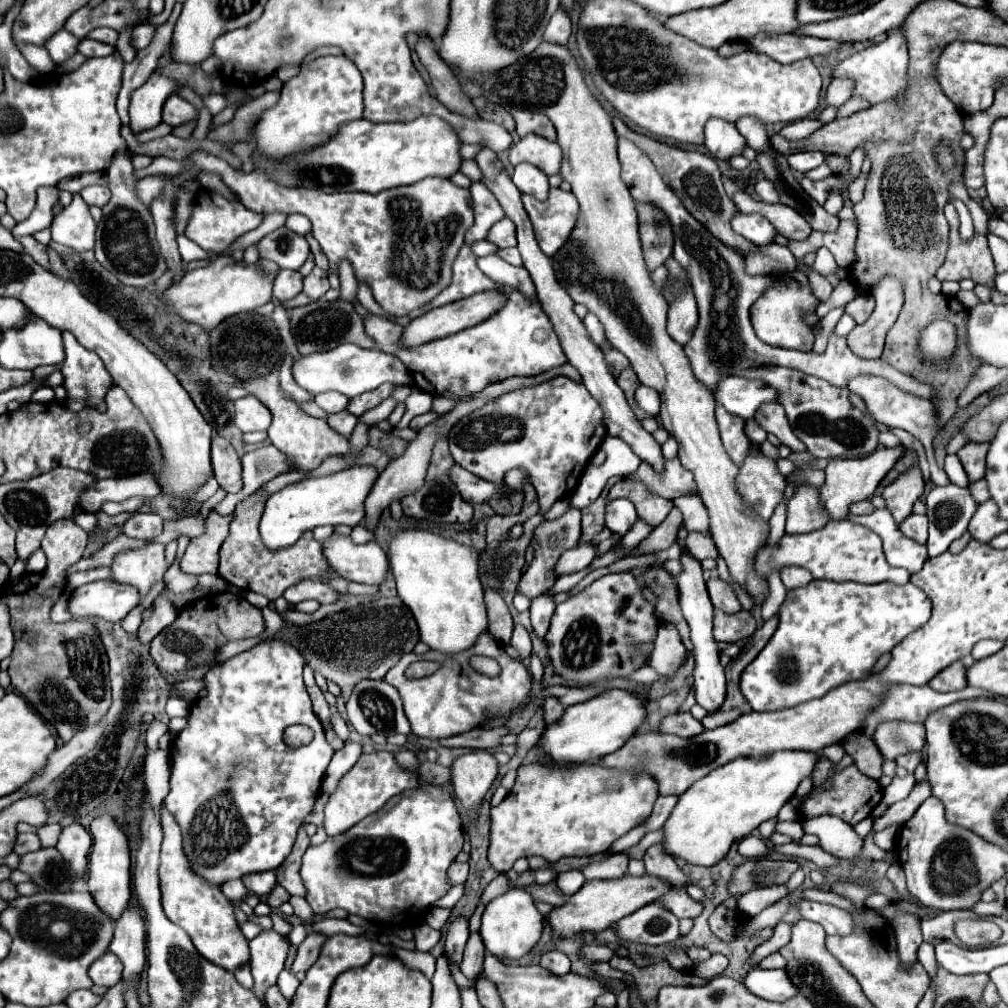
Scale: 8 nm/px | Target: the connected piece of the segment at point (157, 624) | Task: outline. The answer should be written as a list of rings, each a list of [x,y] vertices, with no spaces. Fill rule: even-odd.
[[[159,597],[151,616],[143,620],[139,627],[139,637],[143,643],[149,643],[157,633],[161,633],[167,625],[171,625],[177,618],[176,608],[166,599]]]

